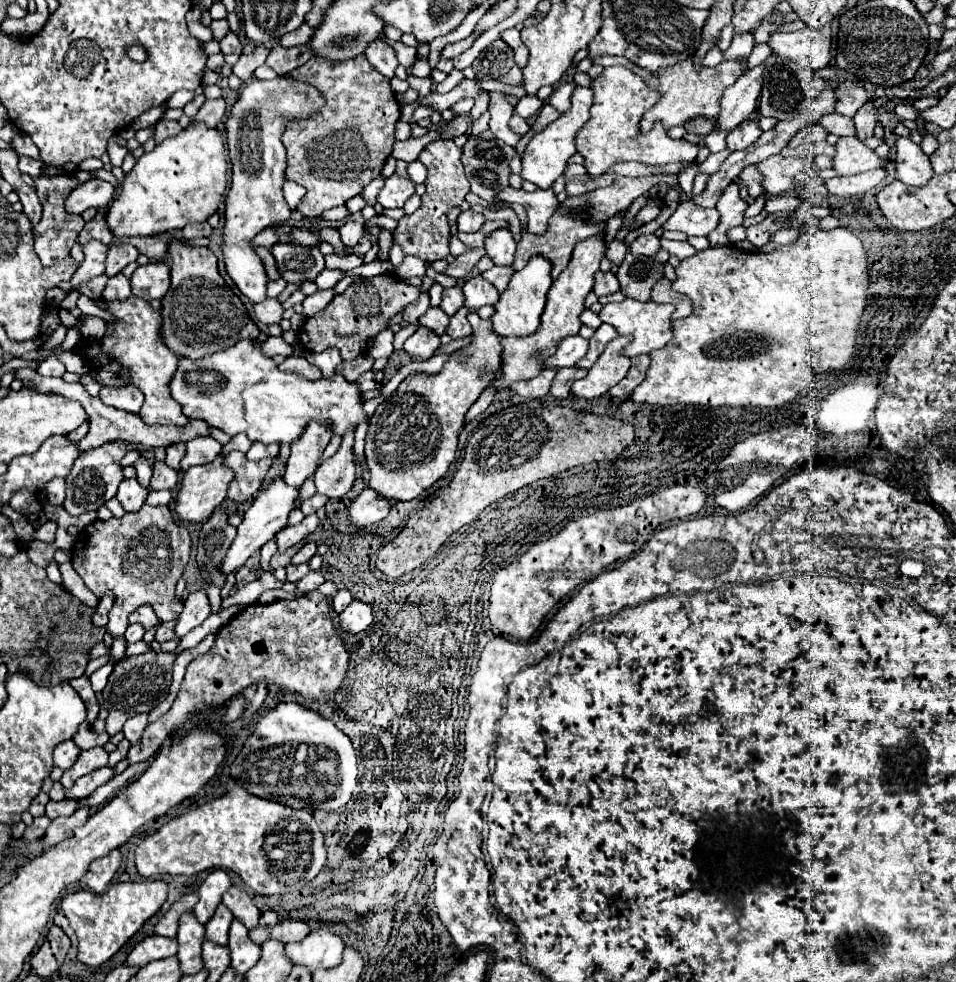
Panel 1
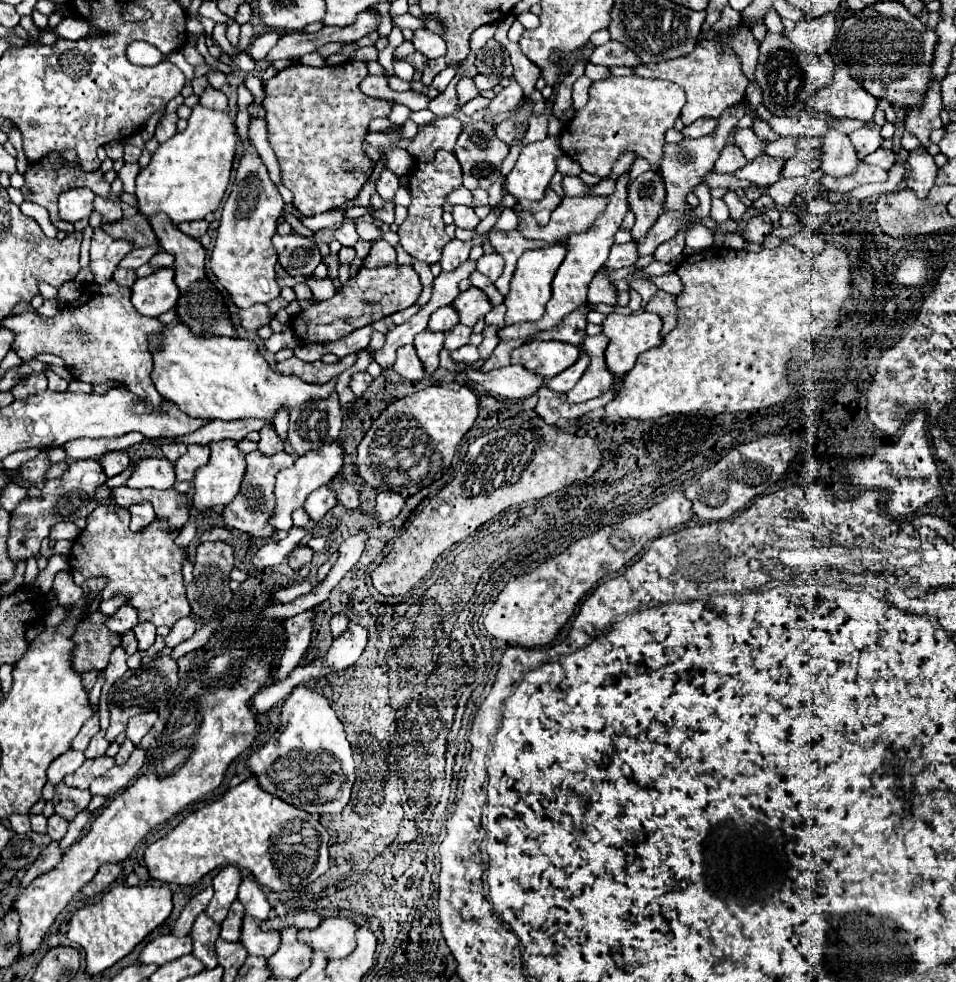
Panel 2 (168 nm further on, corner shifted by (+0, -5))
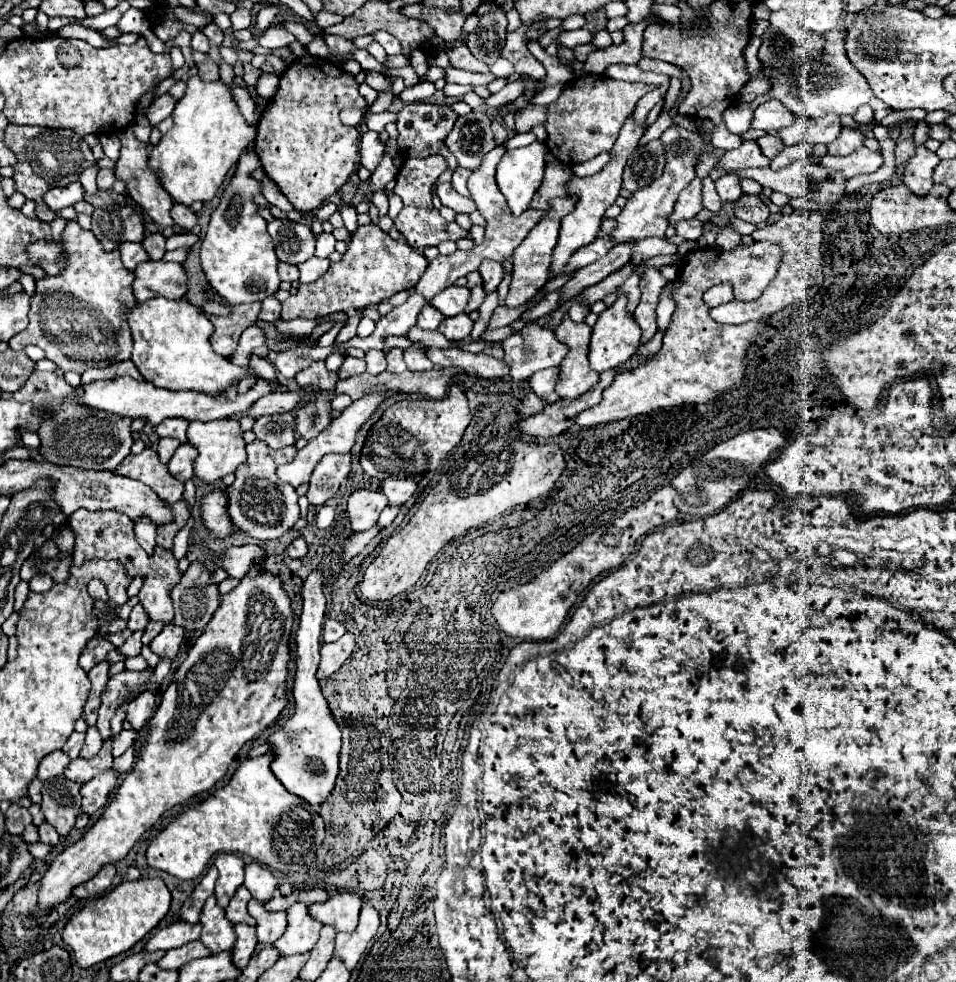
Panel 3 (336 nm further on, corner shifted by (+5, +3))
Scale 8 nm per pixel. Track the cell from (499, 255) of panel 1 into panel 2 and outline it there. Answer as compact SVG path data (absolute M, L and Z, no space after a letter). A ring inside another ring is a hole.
M498 252L484 254L482 258L478 258L476 268L478 268L478 272L486 274L492 282L496 282L496 278L498 278L498 276L502 274L502 270L504 270L504 258L502 258Z

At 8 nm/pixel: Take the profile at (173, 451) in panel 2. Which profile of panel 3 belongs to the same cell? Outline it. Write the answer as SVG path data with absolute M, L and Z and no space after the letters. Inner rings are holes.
M165 418L159 426L157 426L157 434L163 438L163 436L173 436L173 438L179 438L181 442L187 440L187 426L189 426L189 420L185 418Z

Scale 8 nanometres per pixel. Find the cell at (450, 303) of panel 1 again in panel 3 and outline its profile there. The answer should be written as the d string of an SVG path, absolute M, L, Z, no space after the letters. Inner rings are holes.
M427 304L427 306L419 312L419 316L417 316L417 326L423 328L423 330L437 330L437 326L441 324L443 318L445 318L445 316L441 316L439 310L435 310L433 306Z

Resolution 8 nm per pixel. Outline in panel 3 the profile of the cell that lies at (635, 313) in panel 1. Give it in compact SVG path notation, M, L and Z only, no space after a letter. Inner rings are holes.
M625 296L599 314L589 344L589 364L595 372L605 372L627 362L641 346L641 330L633 316L625 312Z

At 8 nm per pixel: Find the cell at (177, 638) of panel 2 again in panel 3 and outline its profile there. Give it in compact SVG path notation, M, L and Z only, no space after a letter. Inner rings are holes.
M167 624L163 632L159 632L159 636L155 640L151 640L149 648L159 656L159 658L169 658L175 660L179 646L185 638L185 630L175 626L175 624Z

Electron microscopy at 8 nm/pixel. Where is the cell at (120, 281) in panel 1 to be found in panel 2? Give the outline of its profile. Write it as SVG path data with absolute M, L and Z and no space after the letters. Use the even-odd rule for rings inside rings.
M118 268L118 270L114 272L114 282L116 282L118 286L132 288L134 280L136 280L136 274L134 274L134 270L120 270L120 268Z

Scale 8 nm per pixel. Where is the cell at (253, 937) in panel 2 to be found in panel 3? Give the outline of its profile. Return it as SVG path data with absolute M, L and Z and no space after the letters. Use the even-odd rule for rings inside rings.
M255 898L249 902L249 914L257 920L257 940L263 944L273 944L277 938L283 936L287 928L287 914L285 912L269 912L261 902Z

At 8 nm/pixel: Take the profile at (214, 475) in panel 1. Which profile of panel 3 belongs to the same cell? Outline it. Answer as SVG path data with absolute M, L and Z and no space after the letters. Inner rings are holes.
M223 418L223 420L211 420L211 422L191 422L187 430L187 442L197 448L199 456L193 464L197 478L203 482L215 482L223 478L229 472L235 472L237 466L247 460L245 452L245 440L243 440L243 430L239 428L237 420Z

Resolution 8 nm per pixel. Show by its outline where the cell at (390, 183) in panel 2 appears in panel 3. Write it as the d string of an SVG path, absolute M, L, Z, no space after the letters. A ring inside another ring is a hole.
M365 130L361 134L361 144L359 144L359 158L361 164L367 170L375 170L383 158L383 150L385 150L385 142L379 140L379 134L373 130Z

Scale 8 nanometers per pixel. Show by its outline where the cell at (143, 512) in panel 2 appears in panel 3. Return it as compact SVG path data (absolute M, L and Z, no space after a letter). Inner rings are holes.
M147 518L135 522L135 536L137 536L137 542L143 546L143 550L145 550L149 556L153 556L155 546L157 546L157 544L155 544L157 530L155 530L155 526L151 526L151 524L147 522Z

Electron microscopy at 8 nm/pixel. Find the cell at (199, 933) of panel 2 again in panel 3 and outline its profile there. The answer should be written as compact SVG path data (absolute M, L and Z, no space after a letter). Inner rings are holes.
M215 896L207 898L203 914L201 914L201 942L207 944L207 948L213 954L219 954L223 950L231 950L237 936L233 930L233 924L225 918L225 910L217 904Z

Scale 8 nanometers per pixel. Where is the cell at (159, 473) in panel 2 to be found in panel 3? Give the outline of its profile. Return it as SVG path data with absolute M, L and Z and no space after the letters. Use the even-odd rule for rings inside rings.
M161 438L159 440L159 458L161 458L161 462L169 462L169 458L173 456L173 452L181 446L183 442L179 442L179 440L175 440L175 438Z

